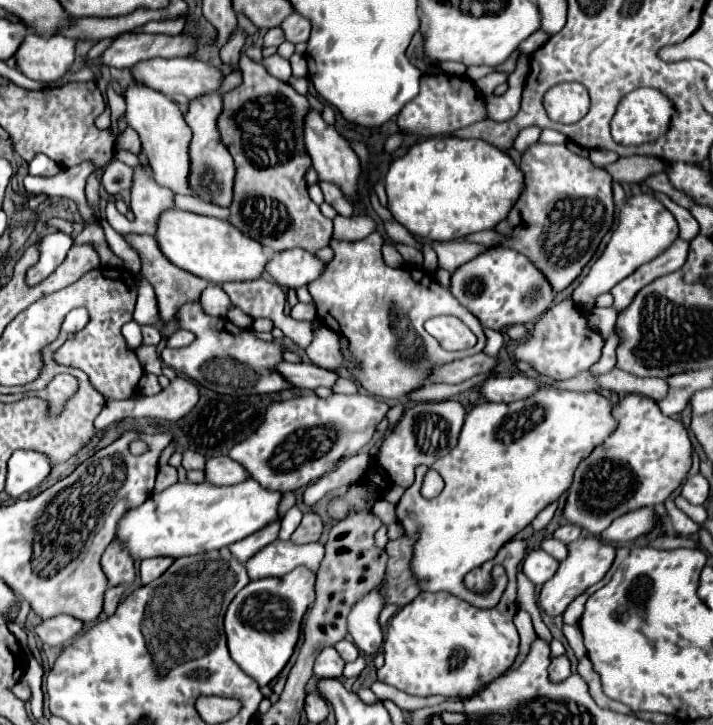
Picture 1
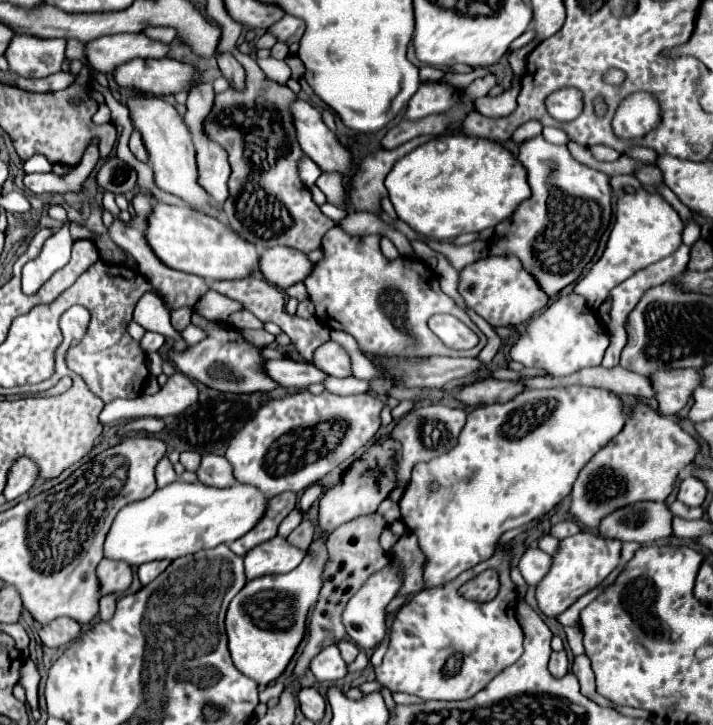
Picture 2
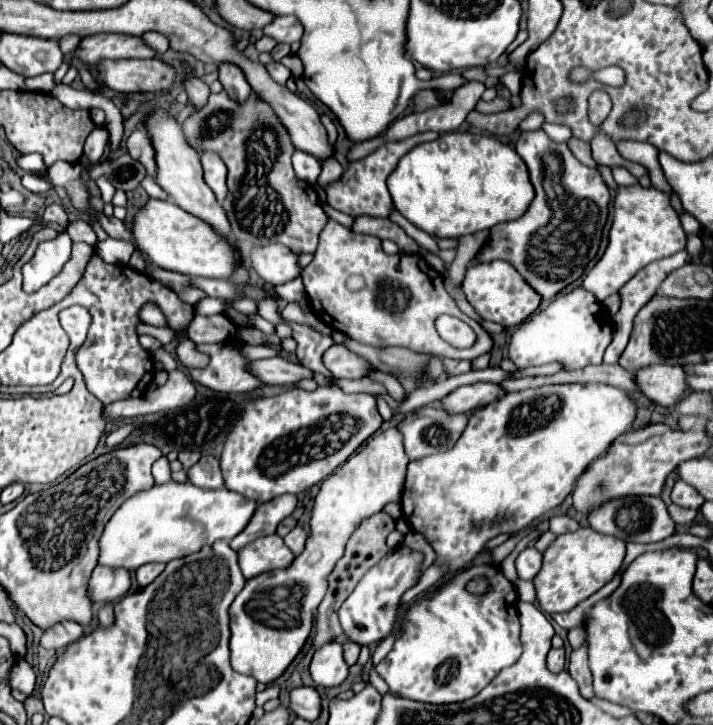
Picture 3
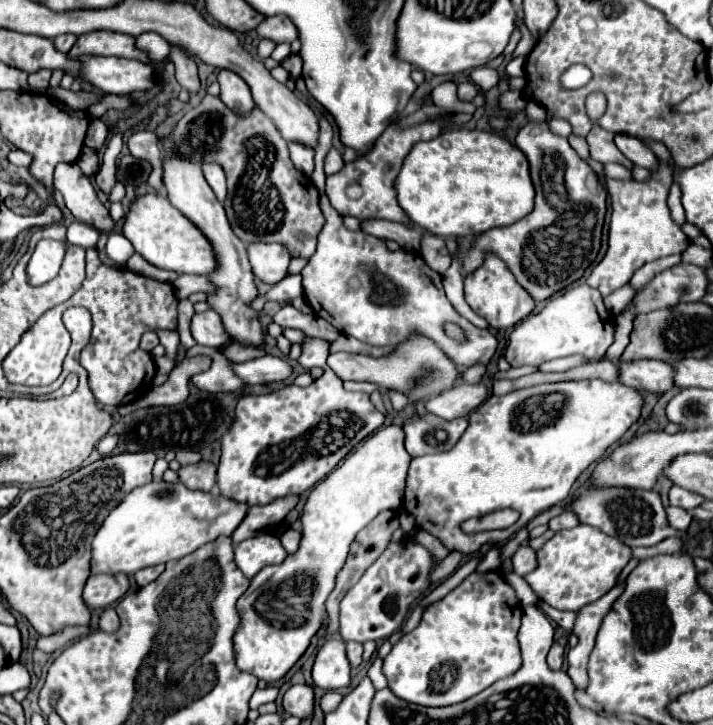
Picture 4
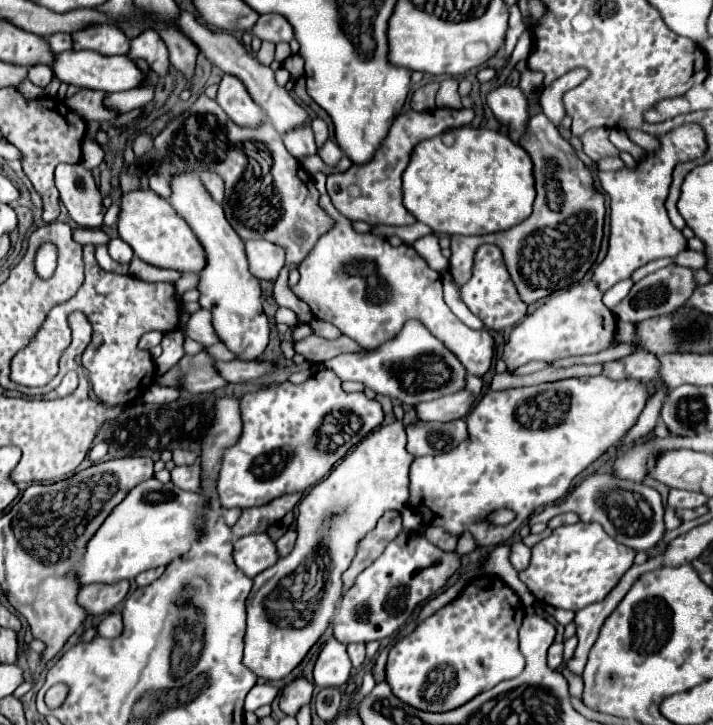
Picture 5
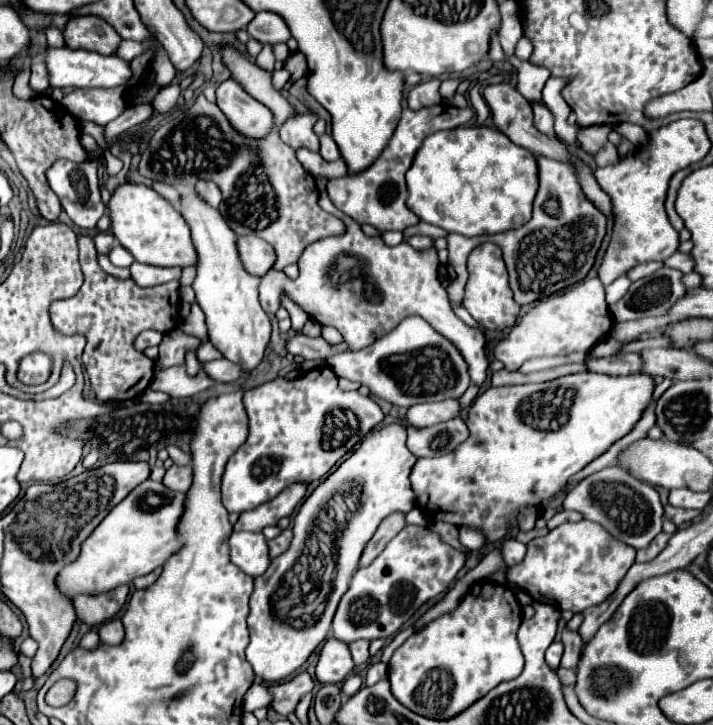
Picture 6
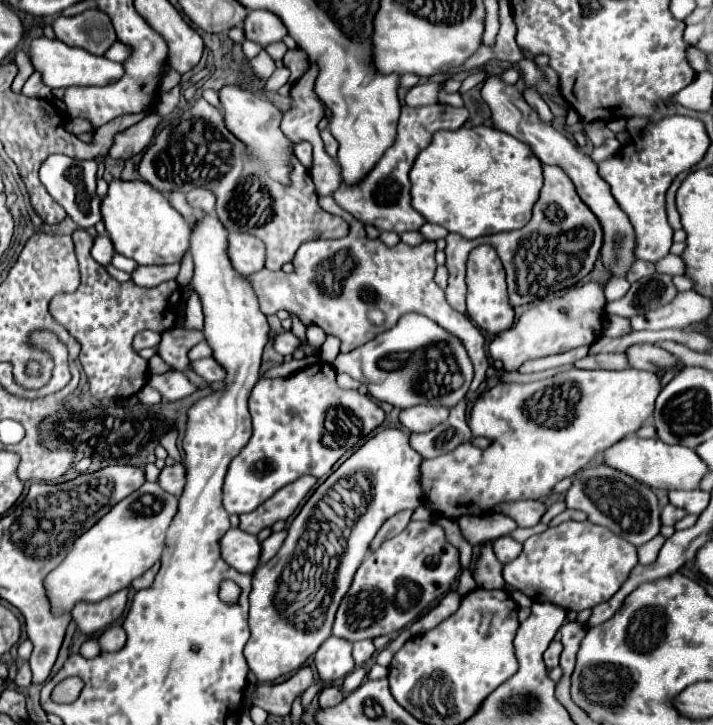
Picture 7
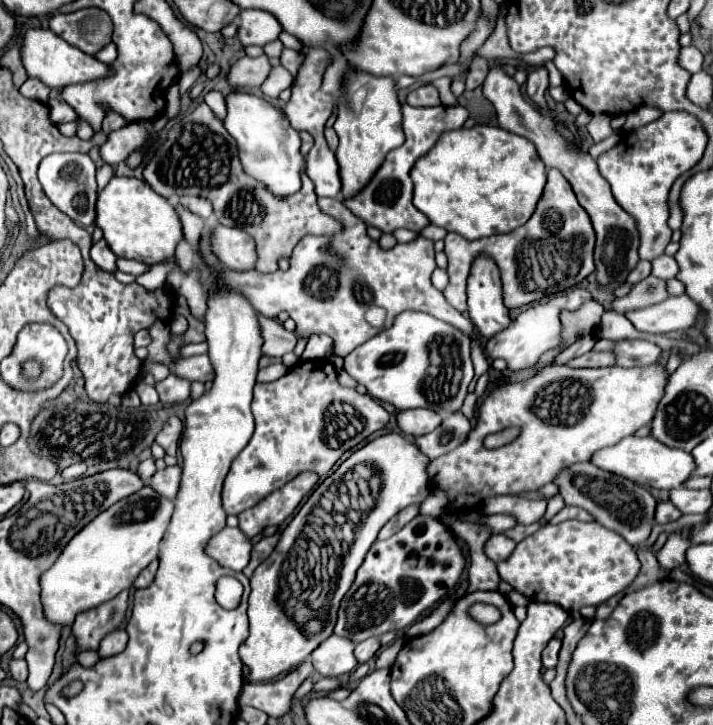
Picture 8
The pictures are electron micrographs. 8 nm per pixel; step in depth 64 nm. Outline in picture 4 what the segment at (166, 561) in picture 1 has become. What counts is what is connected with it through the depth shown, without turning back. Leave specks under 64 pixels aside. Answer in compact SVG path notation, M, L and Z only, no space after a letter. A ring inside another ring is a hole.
M152 566L152 568L144 568L144 570L136 572L134 578L136 578L138 586L146 586L146 584L154 582L162 572L164 572L164 566Z

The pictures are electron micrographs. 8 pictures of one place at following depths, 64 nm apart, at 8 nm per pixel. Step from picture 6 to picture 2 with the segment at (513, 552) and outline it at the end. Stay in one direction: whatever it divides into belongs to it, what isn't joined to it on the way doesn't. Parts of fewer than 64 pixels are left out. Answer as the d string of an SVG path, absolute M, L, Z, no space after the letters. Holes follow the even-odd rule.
M528 548L522 554L518 568L520 568L520 574L526 580L526 584L534 588L540 582L540 578L544 576L544 572L548 572L550 556L546 552L540 552L538 548Z

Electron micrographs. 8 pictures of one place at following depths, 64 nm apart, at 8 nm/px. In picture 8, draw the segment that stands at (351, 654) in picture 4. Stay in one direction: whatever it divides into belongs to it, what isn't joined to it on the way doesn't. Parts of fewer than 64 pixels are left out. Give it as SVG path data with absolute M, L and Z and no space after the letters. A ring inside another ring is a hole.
M368 638L368 640L360 642L360 644L356 644L356 650L354 650L356 660L358 660L360 664L368 662L368 660L378 652L378 648L380 648L380 640L378 640L378 638Z

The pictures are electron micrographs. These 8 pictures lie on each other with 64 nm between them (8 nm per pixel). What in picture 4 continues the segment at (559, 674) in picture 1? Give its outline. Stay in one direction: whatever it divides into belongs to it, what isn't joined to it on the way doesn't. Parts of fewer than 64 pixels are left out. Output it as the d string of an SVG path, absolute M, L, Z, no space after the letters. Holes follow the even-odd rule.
M556 642L556 644L552 644L552 648L548 652L548 666L552 670L560 670L562 662L564 662L564 646Z

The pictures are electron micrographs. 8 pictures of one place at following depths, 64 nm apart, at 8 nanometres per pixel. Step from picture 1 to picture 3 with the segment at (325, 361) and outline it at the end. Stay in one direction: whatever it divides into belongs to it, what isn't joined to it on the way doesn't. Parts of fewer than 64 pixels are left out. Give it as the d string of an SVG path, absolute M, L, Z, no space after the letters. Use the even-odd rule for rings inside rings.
M334 344L324 354L324 364L336 378L366 378L370 376L370 372L378 370L368 360L356 356L340 344Z

